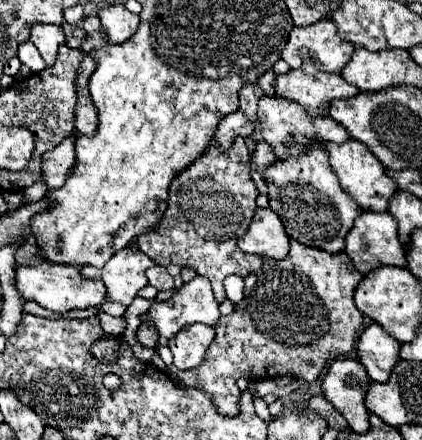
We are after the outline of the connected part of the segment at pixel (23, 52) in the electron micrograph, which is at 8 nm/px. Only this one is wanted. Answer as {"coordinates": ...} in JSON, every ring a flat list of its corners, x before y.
{"coordinates":[[27,41,25,45,19,45,17,57,19,57,21,63,27,65,33,73,39,73,39,71,45,69,45,63,41,61,41,55,37,53,37,49,35,49,35,45,33,45,31,41]]}

